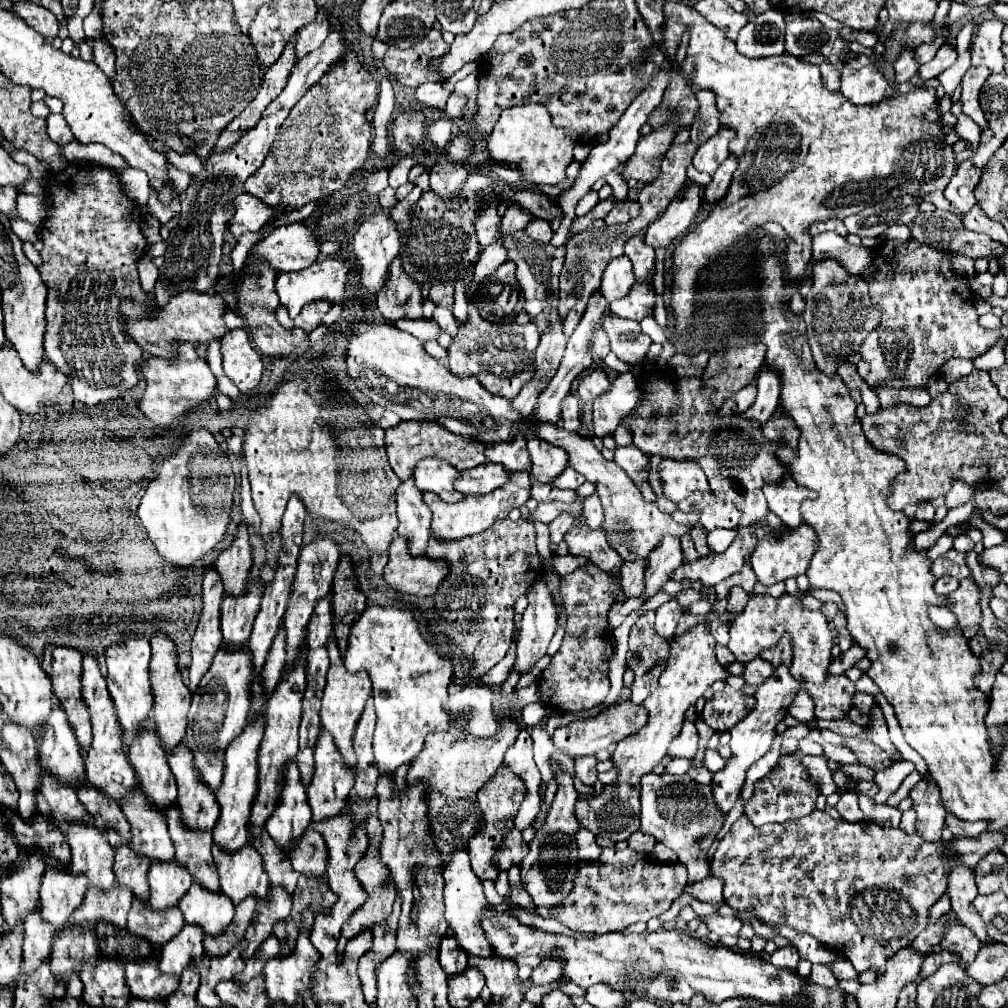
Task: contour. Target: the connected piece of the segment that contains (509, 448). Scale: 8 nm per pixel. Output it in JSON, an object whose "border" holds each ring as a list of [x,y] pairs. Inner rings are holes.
{"border":[[[519,434],[515,442],[511,444],[499,444],[499,446],[489,446],[485,450],[485,458],[489,462],[501,464],[509,472],[519,472],[527,468],[527,446],[525,446],[525,436]]]}

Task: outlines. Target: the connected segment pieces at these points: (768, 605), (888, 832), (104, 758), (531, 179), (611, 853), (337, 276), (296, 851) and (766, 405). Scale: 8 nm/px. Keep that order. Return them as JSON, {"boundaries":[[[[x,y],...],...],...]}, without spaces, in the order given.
{"boundaries":[[[[753,594],[745,606],[745,610],[735,616],[735,620],[729,624],[729,644],[727,648],[735,654],[739,662],[751,662],[761,654],[761,650],[777,646],[777,640],[789,634],[791,636],[791,646],[793,646],[793,664],[791,664],[791,674],[821,684],[827,666],[831,662],[831,648],[833,648],[833,634],[827,626],[827,618],[821,614],[821,610],[813,612],[807,610],[799,598],[783,594],[779,598],[771,598],[769,594]]],[[[813,810],[811,814],[791,820],[791,822],[783,822],[783,824],[767,824],[767,826],[751,826],[747,816],[741,816],[731,830],[723,836],[723,840],[719,842],[713,860],[711,860],[711,874],[723,880],[723,898],[725,904],[729,904],[733,910],[737,912],[745,912],[745,910],[753,910],[755,918],[761,920],[767,926],[789,926],[797,932],[805,932],[815,936],[819,942],[827,944],[829,948],[833,948],[835,952],[843,954],[853,968],[857,970],[857,974],[873,968],[877,974],[883,974],[885,970],[885,962],[893,958],[893,954],[897,954],[901,948],[909,946],[919,932],[923,932],[927,928],[927,918],[929,918],[929,908],[947,892],[947,876],[949,876],[949,864],[943,860],[941,856],[943,846],[941,844],[929,844],[925,842],[921,836],[917,834],[905,834],[899,828],[883,828],[875,822],[843,822],[843,820],[835,820],[831,818],[827,812],[821,810]]],[[[91,652],[83,654],[81,696],[89,708],[91,724],[93,724],[93,742],[91,742],[91,748],[89,748],[87,758],[85,758],[87,778],[89,778],[89,782],[95,782],[95,786],[99,786],[99,790],[107,790],[107,794],[111,794],[111,798],[119,800],[123,794],[133,790],[137,780],[135,780],[135,770],[133,770],[133,766],[127,758],[125,746],[123,746],[123,728],[119,726],[119,720],[115,714],[115,704],[111,700],[105,678],[99,670],[99,664]]],[[[523,104],[503,110],[489,136],[489,156],[497,162],[513,162],[523,172],[527,186],[559,184],[573,160],[575,142],[563,128],[557,128],[541,104]]],[[[605,848],[601,858],[591,870],[581,870],[575,878],[573,892],[565,898],[565,908],[555,908],[553,918],[567,928],[585,934],[605,934],[623,930],[635,922],[647,922],[665,910],[679,898],[687,882],[683,864],[651,864],[649,856],[625,850]]],[[[329,256],[323,262],[315,262],[309,268],[303,268],[299,272],[281,272],[275,286],[281,298],[281,304],[288,309],[291,318],[296,318],[307,302],[313,302],[319,298],[341,302],[345,298],[345,284],[347,284],[349,272],[351,272],[351,264],[347,260]]],[[[311,828],[303,832],[303,838],[289,850],[289,860],[293,868],[301,874],[325,874],[327,870],[327,846],[323,836]]],[[[761,370],[757,376],[757,398],[749,410],[745,410],[743,418],[765,424],[777,410],[779,404],[779,376],[773,370]]]]}

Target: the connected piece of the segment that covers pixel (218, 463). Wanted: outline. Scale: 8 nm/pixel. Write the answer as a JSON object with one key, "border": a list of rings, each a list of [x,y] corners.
{"border":[[[193,430],[183,444],[165,456],[163,466],[145,490],[139,518],[159,554],[177,566],[193,566],[227,530],[237,480],[231,460],[209,430]]]}

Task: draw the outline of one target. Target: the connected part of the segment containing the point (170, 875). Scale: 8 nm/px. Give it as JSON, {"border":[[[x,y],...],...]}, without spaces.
{"border":[[[153,860],[149,868],[149,886],[151,886],[149,904],[153,906],[153,910],[177,906],[179,898],[189,890],[191,884],[193,876],[175,860],[169,862]]]}

